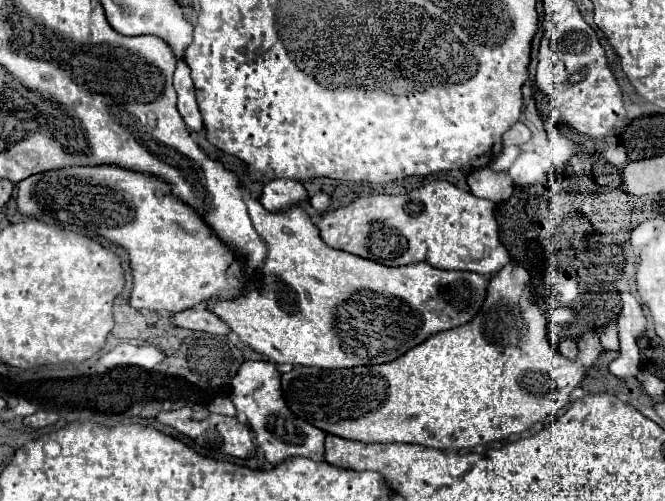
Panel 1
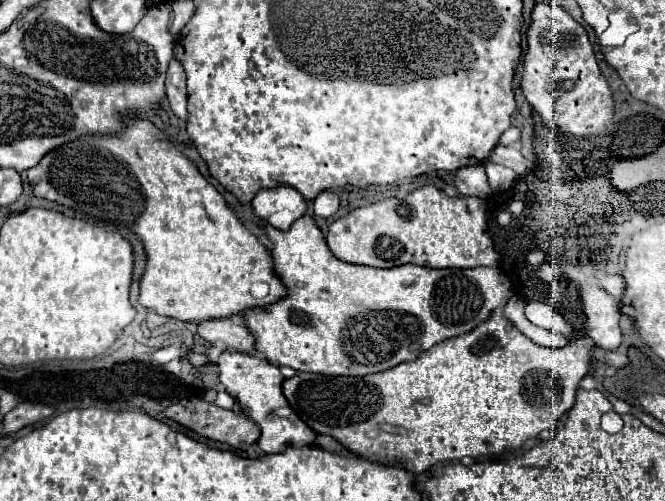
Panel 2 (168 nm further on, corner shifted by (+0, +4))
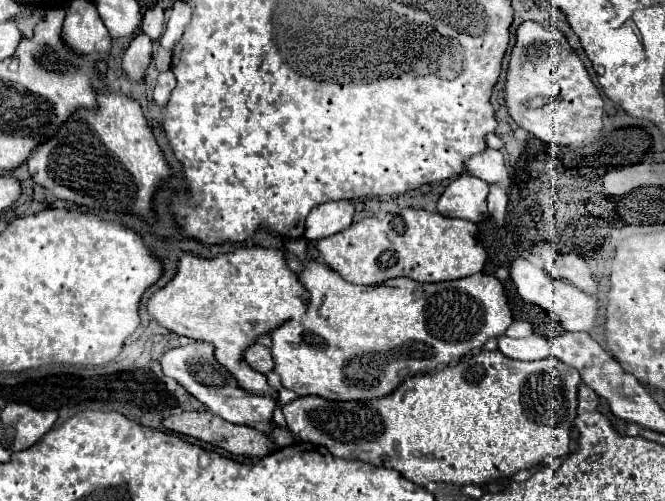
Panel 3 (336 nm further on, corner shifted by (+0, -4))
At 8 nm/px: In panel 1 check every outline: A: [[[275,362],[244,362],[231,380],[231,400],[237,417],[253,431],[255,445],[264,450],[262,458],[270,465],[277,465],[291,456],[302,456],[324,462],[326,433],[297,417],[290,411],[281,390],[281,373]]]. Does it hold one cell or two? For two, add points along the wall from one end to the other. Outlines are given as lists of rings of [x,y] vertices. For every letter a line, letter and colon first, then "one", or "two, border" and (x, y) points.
A: one

